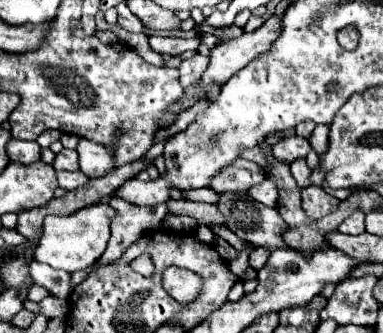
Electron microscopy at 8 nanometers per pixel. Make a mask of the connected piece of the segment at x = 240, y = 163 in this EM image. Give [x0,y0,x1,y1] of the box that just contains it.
[210,159,266,193]

